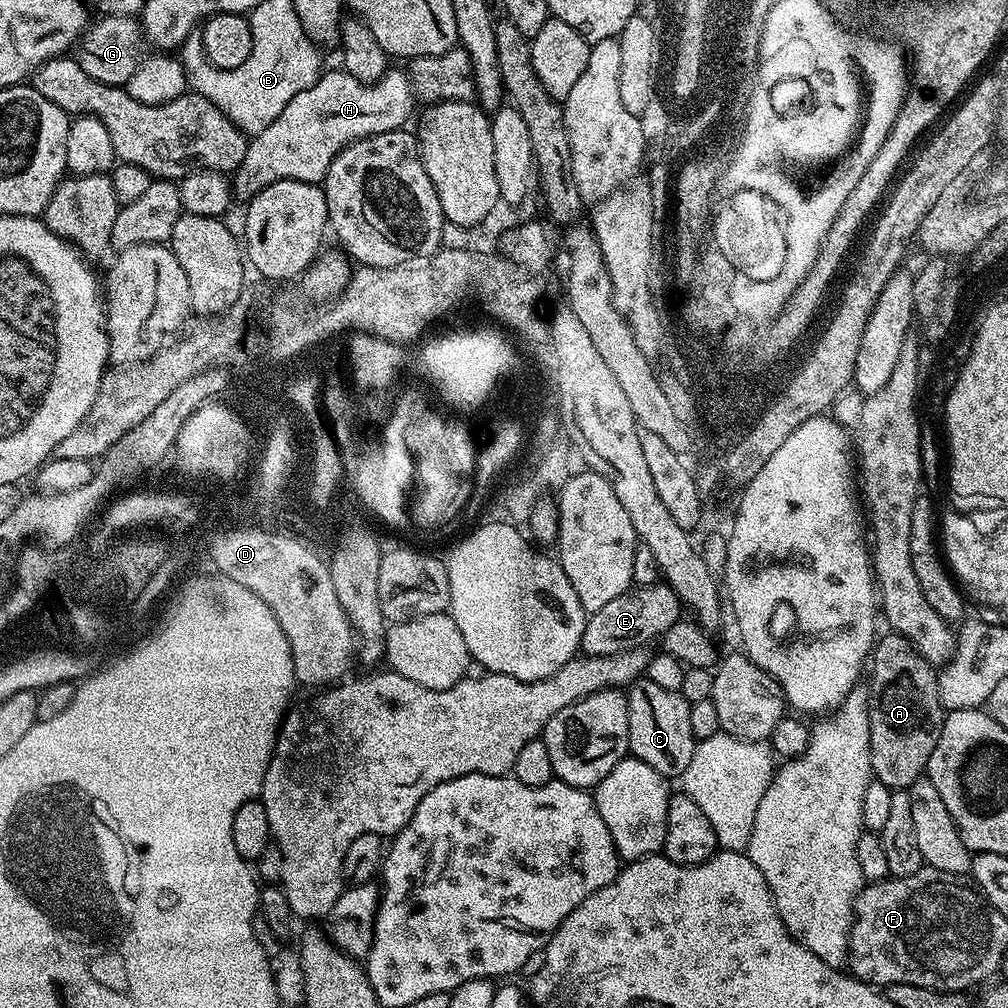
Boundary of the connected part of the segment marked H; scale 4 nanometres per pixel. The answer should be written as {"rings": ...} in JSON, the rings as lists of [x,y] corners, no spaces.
{"rings":[[[396,66],[389,67],[380,80],[375,80],[373,84],[363,84],[358,82],[346,71],[337,72],[325,71],[317,80],[314,86],[294,94],[290,102],[286,102],[286,110],[262,130],[262,134],[251,137],[248,142],[248,149],[242,158],[242,162],[236,167],[230,183],[233,193],[247,202],[256,196],[266,186],[270,186],[279,180],[297,180],[307,184],[320,184],[324,175],[330,170],[330,162],[348,144],[358,142],[367,136],[382,134],[383,132],[394,132],[405,127],[408,115],[412,112],[414,97],[412,94],[412,83],[408,80],[407,71],[396,69]]]}

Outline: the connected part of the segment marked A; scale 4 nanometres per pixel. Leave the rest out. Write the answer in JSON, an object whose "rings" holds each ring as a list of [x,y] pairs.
{"rings":[[[889,631],[888,636],[881,635],[870,653],[870,672],[872,681],[866,684],[868,689],[868,717],[870,718],[870,762],[872,775],[893,790],[908,790],[913,782],[928,771],[930,754],[938,746],[940,731],[944,725],[945,709],[940,707],[937,669],[909,640],[897,632]]]}

